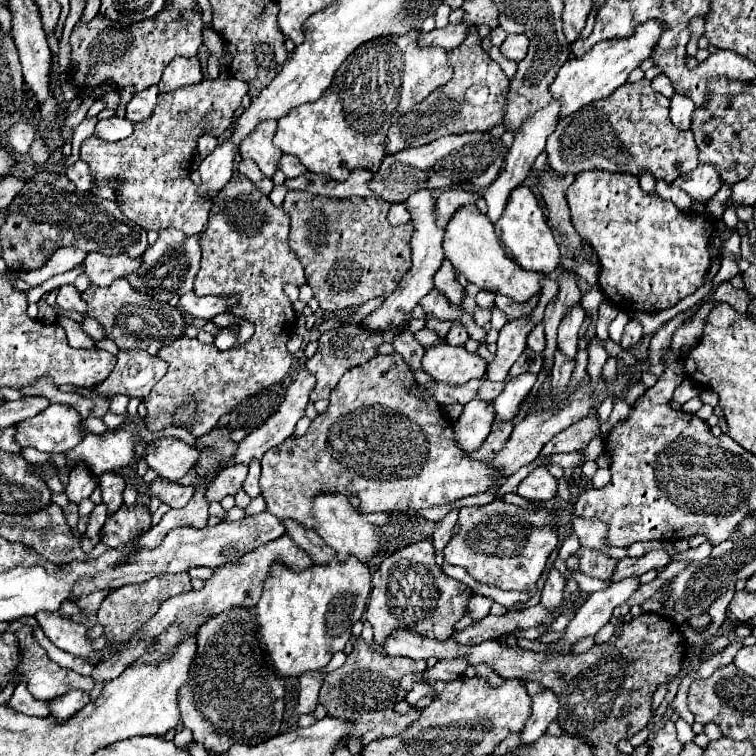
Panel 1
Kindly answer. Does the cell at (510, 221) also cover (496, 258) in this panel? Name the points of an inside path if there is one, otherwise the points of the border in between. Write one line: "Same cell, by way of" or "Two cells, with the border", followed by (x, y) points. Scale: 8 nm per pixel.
Two cells, with the border (494, 223), (507, 256), (519, 264), (521, 268), (540, 272), (543, 275)

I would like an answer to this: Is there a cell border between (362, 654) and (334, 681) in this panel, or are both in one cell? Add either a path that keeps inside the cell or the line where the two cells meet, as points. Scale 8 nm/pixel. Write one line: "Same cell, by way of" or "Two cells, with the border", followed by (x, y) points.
Same cell, by way of (351, 666)

